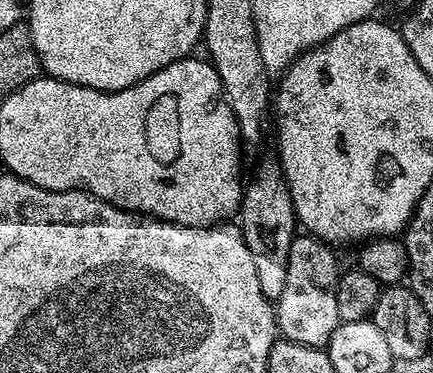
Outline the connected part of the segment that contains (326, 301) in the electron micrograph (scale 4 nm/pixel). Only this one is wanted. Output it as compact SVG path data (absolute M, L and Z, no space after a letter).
M308 234L294 235L291 242L291 254L287 258L287 282L283 285L283 294L275 301L275 315L277 317L277 330L284 339L299 342L303 346L312 348L325 348L329 343L331 334L342 323L339 318L339 306L335 302L335 286L339 275L337 256L332 247L325 241Z

